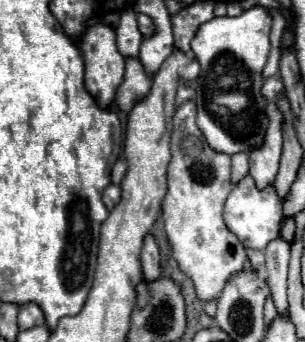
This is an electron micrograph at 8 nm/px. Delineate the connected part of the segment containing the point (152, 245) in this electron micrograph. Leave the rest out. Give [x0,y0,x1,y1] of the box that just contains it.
[142,234,160,280]

